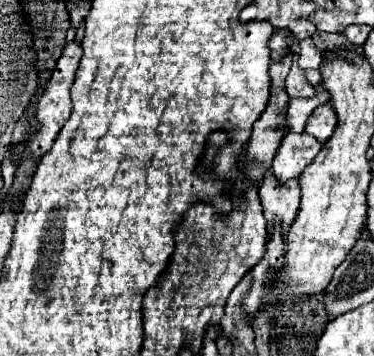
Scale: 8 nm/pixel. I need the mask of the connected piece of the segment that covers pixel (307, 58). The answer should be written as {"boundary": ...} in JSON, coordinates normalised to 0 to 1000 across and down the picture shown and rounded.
{"boundary":[[[810,107],[799,112],[799,152],[794,152],[794,174],[799,191],[821,197],[821,191],[848,191],[858,174],[858,140],[848,140],[848,129],[837,124],[837,107]]]}

